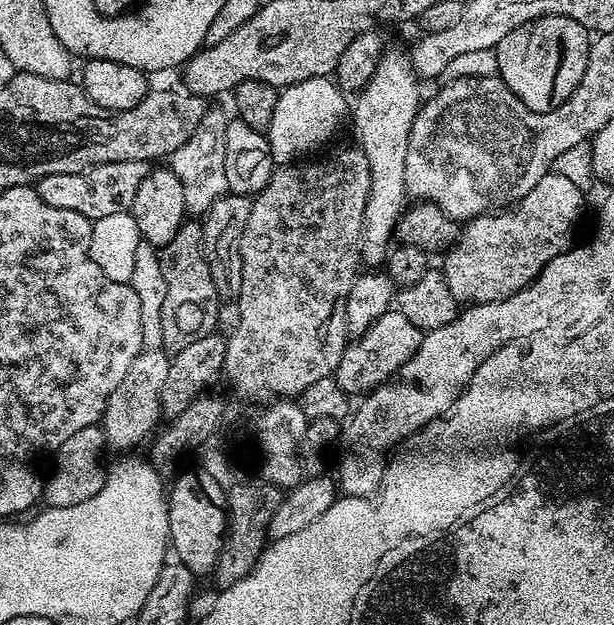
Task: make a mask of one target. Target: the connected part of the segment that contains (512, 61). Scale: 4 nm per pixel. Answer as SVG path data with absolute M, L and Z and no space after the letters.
M542 16L530 20L509 30L509 34L505 34L493 49L497 75L533 111L548 112L551 108L560 108L573 90L577 90L585 74L591 41L588 29L568 16Z

